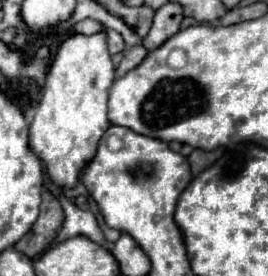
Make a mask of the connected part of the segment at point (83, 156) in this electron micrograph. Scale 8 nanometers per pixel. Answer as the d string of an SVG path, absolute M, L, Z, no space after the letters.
M105 32L69 36L51 60L43 96L29 126L29 140L33 152L45 162L51 180L61 188L77 184L83 166L95 156L97 144L109 128L107 92L113 80L115 68L107 50Z

